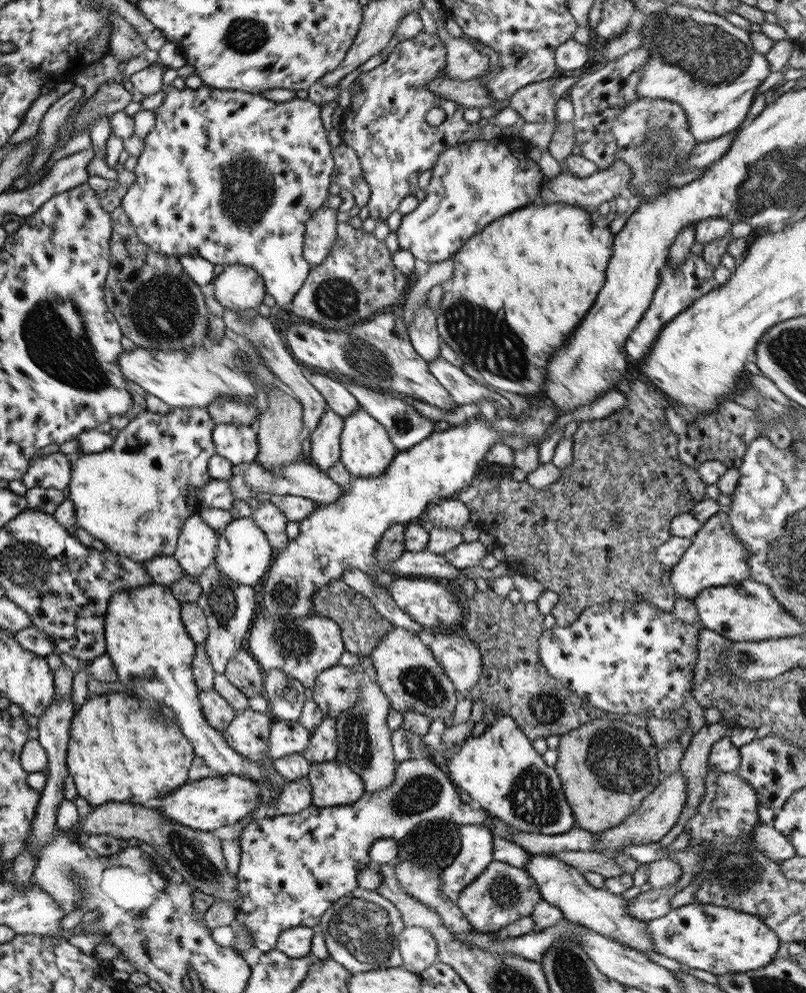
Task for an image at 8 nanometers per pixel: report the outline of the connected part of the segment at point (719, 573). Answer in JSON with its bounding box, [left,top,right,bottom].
[669,508,750,602]

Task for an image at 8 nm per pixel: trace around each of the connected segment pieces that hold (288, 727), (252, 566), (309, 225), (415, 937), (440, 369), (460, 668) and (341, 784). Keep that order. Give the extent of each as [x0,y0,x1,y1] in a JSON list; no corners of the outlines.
[[268,720,310,759],[214,517,273,588],[301,206,338,268],[396,926,438,975],[428,356,491,405],[429,631,481,694],[306,760,364,807]]

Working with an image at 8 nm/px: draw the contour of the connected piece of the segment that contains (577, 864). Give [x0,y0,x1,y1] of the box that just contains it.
[549,850,625,878]

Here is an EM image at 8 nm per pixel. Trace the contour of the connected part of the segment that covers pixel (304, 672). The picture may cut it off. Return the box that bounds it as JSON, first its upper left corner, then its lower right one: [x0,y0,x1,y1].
[246,612,343,688]

